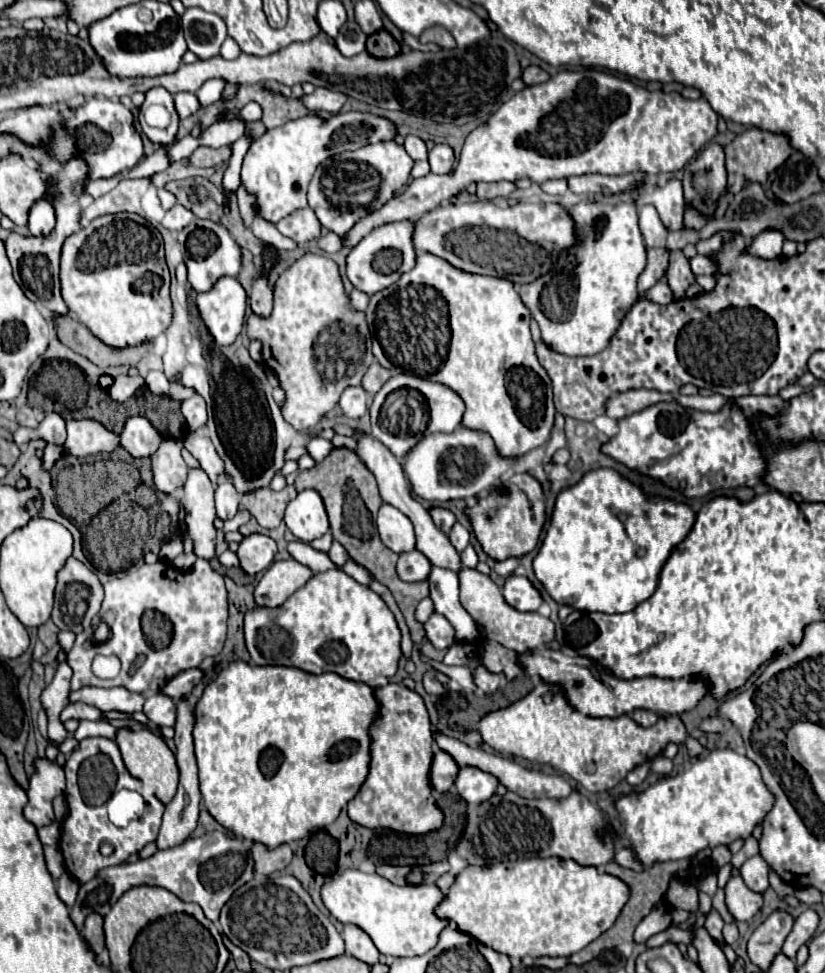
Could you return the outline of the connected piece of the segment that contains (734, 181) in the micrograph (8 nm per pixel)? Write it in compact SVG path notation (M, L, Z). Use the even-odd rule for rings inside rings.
M757 127L747 129L745 133L737 135L725 149L727 149L727 163L725 165L727 165L727 175L729 175L729 185L727 185L729 193L739 193L747 181L765 185L769 175L777 167L781 167L785 163L785 159L791 155L791 145L787 143L785 135L759 131Z

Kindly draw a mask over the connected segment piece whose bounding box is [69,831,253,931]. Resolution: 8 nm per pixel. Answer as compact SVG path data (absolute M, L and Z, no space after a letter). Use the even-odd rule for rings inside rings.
M211 831L203 837L187 839L187 843L179 847L157 851L149 859L107 867L99 871L91 881L79 887L79 895L77 895L75 905L69 909L69 917L75 923L75 927L81 931L85 917L91 913L91 909L99 915L105 915L109 911L109 905L113 905L127 889L137 887L137 885L157 885L175 893L183 901L193 901L201 905L205 917L217 923L221 907L231 899L231 895L243 883L253 879L251 857L247 855L249 849L251 849L251 843L239 837L231 837L223 831Z

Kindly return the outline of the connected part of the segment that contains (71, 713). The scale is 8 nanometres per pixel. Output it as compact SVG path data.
M69 703L63 713L61 713L61 721L65 723L67 719L77 719L77 721L83 721L83 719L89 719L89 721L97 721L101 719L103 713L95 707L89 707L85 703Z

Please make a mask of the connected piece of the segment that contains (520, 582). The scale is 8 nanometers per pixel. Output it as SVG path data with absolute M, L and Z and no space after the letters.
M511 575L503 585L505 601L517 611L537 611L543 603L539 591L531 585L525 575Z

